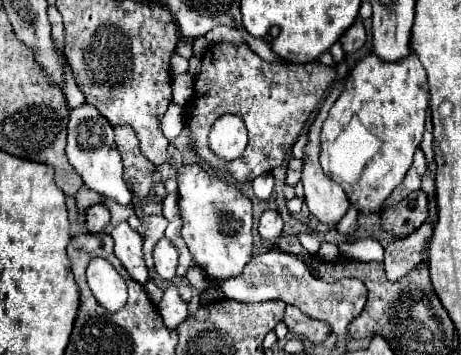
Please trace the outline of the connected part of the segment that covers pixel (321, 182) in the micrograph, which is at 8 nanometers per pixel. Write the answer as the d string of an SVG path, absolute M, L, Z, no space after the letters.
M339 81L339 83L331 89L331 93L327 95L327 99L323 101L323 105L321 105L321 109L319 109L319 113L317 113L317 119L313 121L313 125L311 125L309 133L307 133L309 141L307 141L307 145L305 145L303 177L301 177L301 181L303 181L303 185L305 185L305 203L307 203L307 207L309 207L309 211L311 211L321 223L333 223L333 225L337 225L337 223L341 221L341 217L345 215L345 211L347 211L347 207L349 207L349 201L347 201L347 195L345 195L343 187L341 187L339 183L335 183L335 181L321 169L321 163L319 163L321 139L319 139L319 135L321 135L321 125L323 125L323 121L327 119L327 113L329 113L329 109L331 109L331 105L337 101L337 97L339 97L341 91L343 91L343 83L345 83L345 81Z

